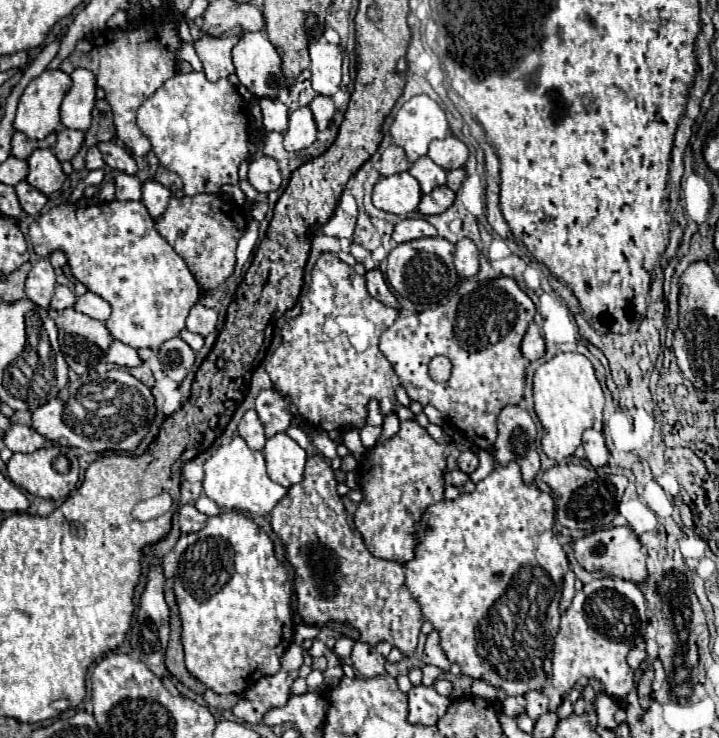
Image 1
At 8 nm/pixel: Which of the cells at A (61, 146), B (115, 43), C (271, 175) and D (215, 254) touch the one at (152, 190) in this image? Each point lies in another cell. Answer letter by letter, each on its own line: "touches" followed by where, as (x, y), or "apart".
A: apart
B: touches (162, 184)
C: apart
D: touches (164, 209)

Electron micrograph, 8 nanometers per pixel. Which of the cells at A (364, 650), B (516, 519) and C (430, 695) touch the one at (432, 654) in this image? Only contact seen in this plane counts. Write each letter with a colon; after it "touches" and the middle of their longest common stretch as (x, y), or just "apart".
A: apart
B: touches (441, 646)
C: apart

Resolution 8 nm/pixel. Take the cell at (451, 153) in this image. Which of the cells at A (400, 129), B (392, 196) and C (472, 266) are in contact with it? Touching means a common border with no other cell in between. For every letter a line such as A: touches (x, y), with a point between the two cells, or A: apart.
A: touches (433, 140)
B: apart
C: apart

